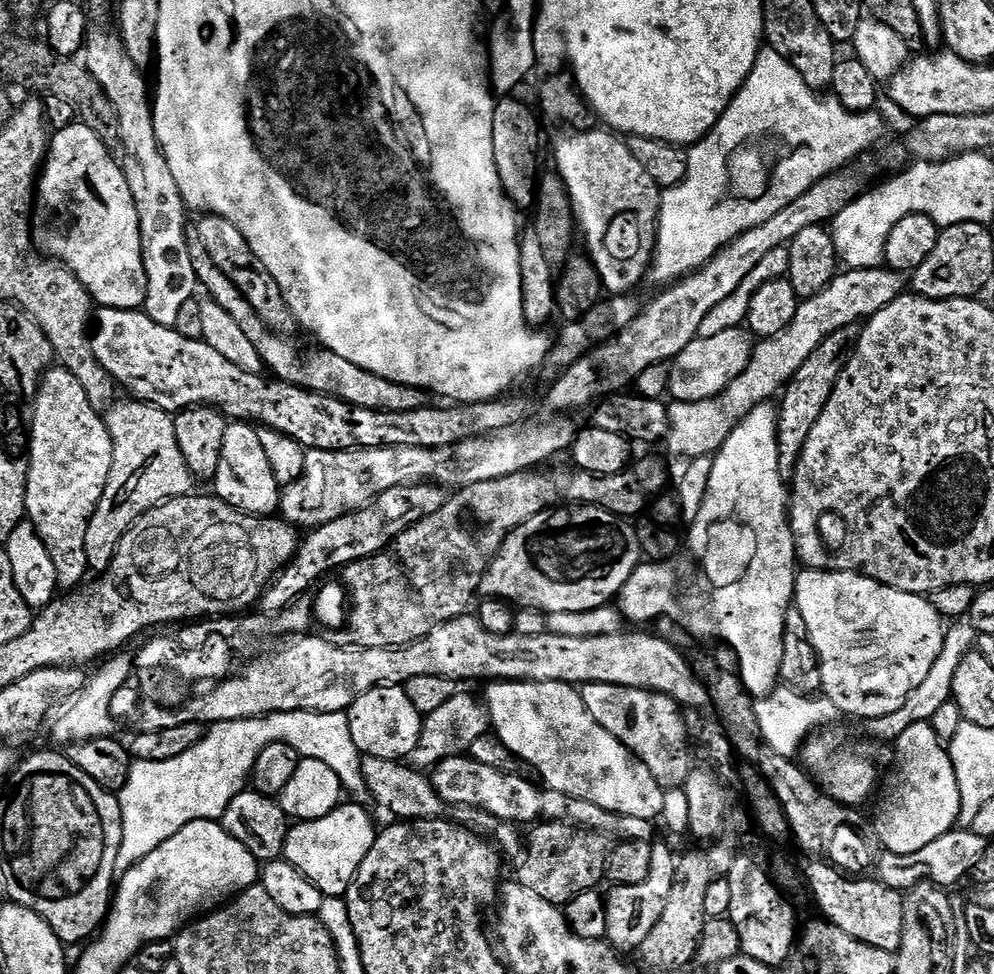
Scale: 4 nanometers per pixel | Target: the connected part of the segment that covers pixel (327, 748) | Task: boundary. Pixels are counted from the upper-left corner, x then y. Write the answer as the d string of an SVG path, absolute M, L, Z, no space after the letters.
M279 712L269 716L255 716L249 720L223 720L211 725L204 736L186 754L178 758L166 758L166 762L133 763L130 778L126 778L126 786L118 793L122 810L122 846L118 846L117 873L129 872L146 854L158 850L162 842L174 838L178 830L190 826L190 822L199 820L223 821L226 806L239 792L249 787L250 777L254 770L254 762L258 762L258 754L271 744L294 746L301 758L317 759L326 762L341 780L345 793L353 792L360 802L369 799L368 787L362 778L360 769L361 754L358 746L354 746L354 738L350 738L350 722L347 712Z

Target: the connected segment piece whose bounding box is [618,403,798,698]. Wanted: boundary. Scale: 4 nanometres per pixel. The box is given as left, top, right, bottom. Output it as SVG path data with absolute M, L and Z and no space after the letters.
M771 403L760 404L750 413L745 423L740 424L726 438L719 452L711 457L712 469L710 470L710 482L706 486L706 494L702 502L702 510L698 510L698 518L687 529L688 537L682 540L682 547L675 560L661 560L659 562L641 562L630 574L630 582L620 591L618 597L618 611L625 621L632 626L648 626L651 620L659 616L668 615L676 624L681 624L692 636L709 636L721 645L727 646L736 653L736 660L740 664L740 677L746 686L746 690L753 698L768 696L776 691L781 683L780 667L782 666L782 642L784 641L784 623L790 607L790 601L796 595L796 577L798 575L798 557L796 554L796 539L792 533L790 519L790 488L780 473L780 455L778 454L778 412Z

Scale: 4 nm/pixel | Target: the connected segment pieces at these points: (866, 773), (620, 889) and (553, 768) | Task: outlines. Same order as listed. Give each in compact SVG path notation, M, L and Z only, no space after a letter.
M825 726L812 733L804 742L802 749L802 767L813 780L819 784L820 789L829 796L830 799L836 800L839 804L847 804L849 806L864 806L868 799L878 788L878 780L876 784L876 760L872 757L872 748L864 740L859 740L856 736L851 736L846 729L841 726Z
M652 844L650 854L650 870L646 874L646 882L638 882L638 886L615 886L612 893L607 893L606 899L606 930L607 941L621 953L635 953L646 942L650 930L654 929L665 909L666 898L669 897L673 885L677 853L672 853L664 844Z
M498 680L487 685L482 695L488 710L491 731L520 760L532 767L537 777L545 780L553 792L561 792L570 798L582 798L610 810L614 814L630 814L630 818L646 818L655 821L662 814L662 798L665 789L660 787L654 774L632 753L622 746L610 730L602 730L594 722L594 714L586 710L579 691L571 684L562 682L530 682L529 680Z

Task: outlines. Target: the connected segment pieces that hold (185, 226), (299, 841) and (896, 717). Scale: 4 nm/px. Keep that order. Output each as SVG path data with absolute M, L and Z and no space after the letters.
M93 23L89 27L82 56L89 74L98 78L98 86L106 90L106 98L110 98L114 106L114 114L118 114L119 151L124 152L122 167L126 186L130 186L130 194L134 198L138 226L141 227L142 262L146 270L146 298L142 310L154 318L154 322L174 326L181 307L197 295L198 285L188 245L190 212L178 190L178 182L174 182L170 162L166 162L166 154L160 148L158 134L154 130L150 84L148 88L142 68L131 60L119 31L112 29L111 32L104 24Z
M341 803L332 813L316 821L293 823L284 843L283 859L306 874L306 878L310 878L310 882L314 882L314 886L318 886L326 898L347 897L348 887L358 874L358 866L362 866L366 854L370 854L370 846L374 846L376 841L378 824L372 821L372 816L364 809L363 803L351 803Z
M949 623L942 642L942 654L938 654L934 667L930 669L930 674L926 674L922 686L918 686L918 690L914 690L914 694L910 694L910 698L906 698L906 702L902 706L898 706L898 710L894 710L894 714L886 714L877 720L867 721L866 728L869 728L880 740L895 742L899 736L906 734L906 730L910 730L910 726L914 726L914 722L932 721L936 711L942 707L942 702L952 699L952 687L954 686L954 676L958 674L958 666L962 666L966 654L973 651L977 644L978 633L971 623Z

